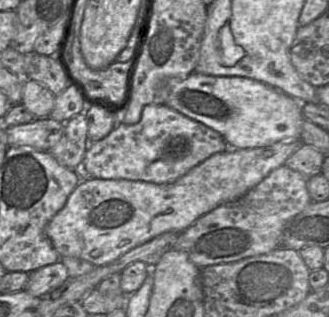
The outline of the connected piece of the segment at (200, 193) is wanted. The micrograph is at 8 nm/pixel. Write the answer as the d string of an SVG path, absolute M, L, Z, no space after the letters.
M301 139L251 149L229 149L216 153L171 184L144 181L104 180L86 176L69 196L65 206L48 223L45 233L61 257L86 260L95 267L114 262L131 249L166 232L183 232L215 208L233 202L258 185L273 170L305 145Z

